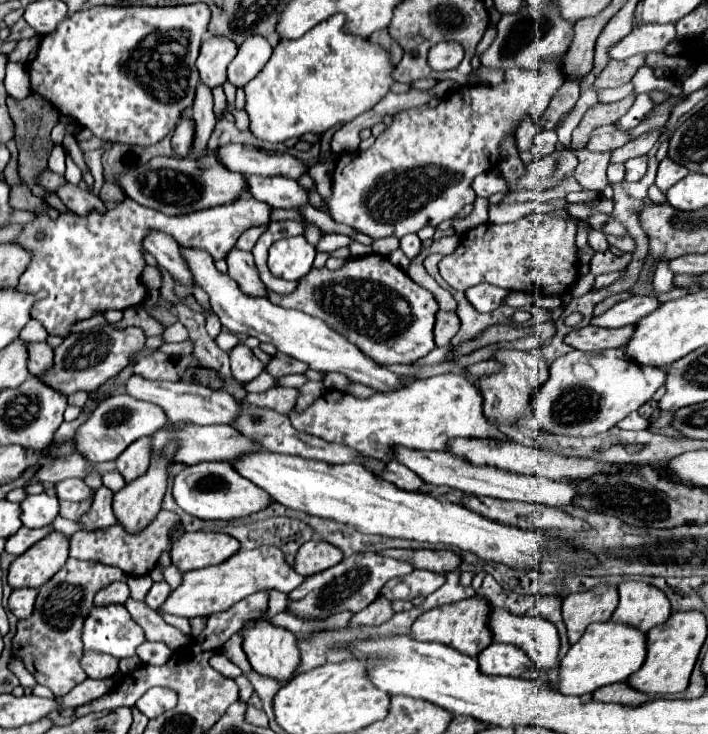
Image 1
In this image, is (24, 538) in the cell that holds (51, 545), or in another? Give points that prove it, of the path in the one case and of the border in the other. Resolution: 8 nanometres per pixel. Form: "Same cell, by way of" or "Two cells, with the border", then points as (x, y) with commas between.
Two cells, with the border (16, 556), (22, 555), (29, 547), (32, 547), (50, 534), (51, 531), (54, 531)

